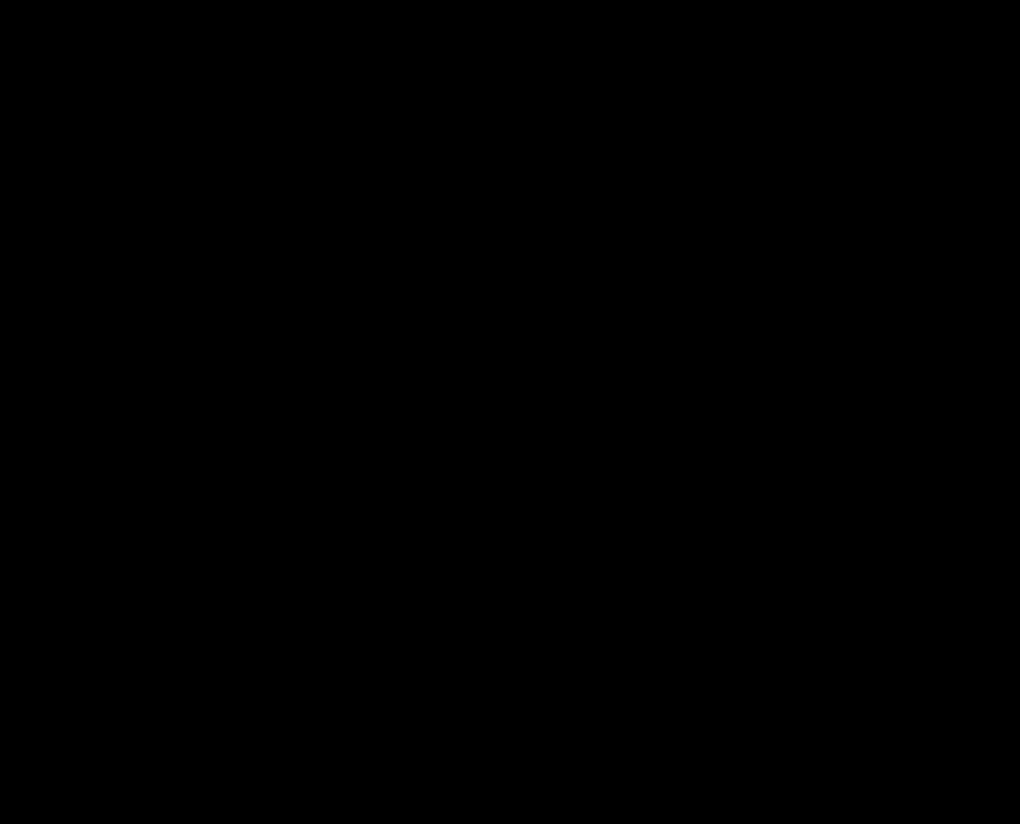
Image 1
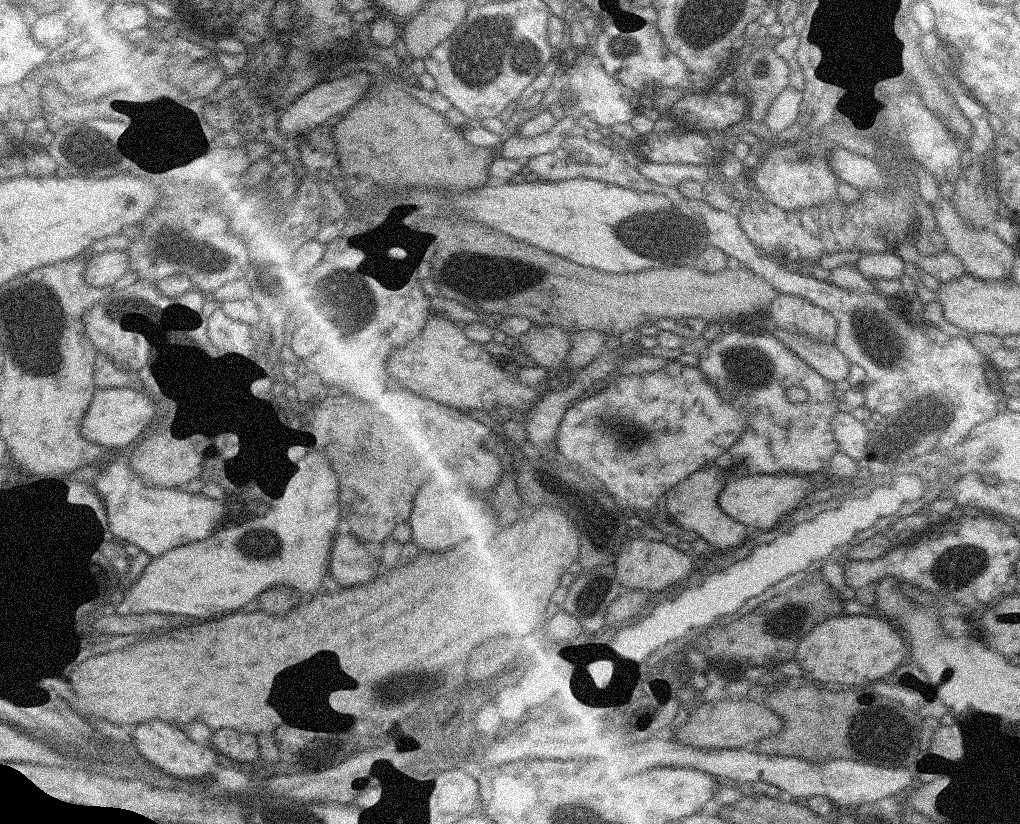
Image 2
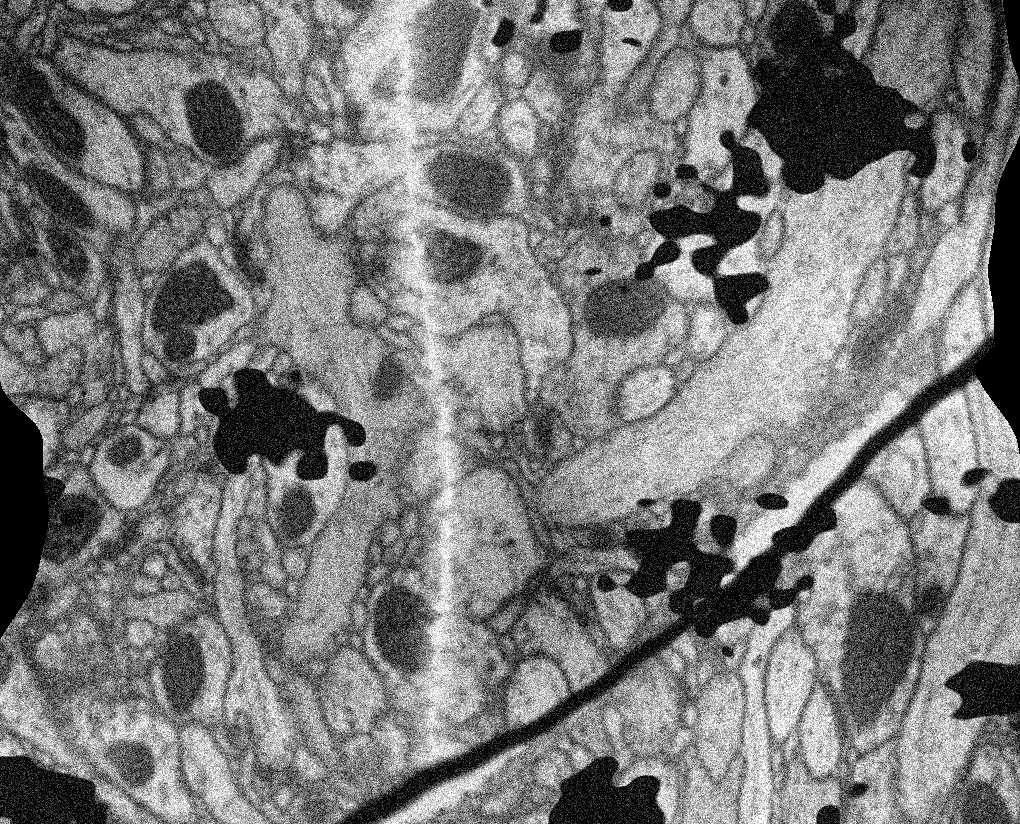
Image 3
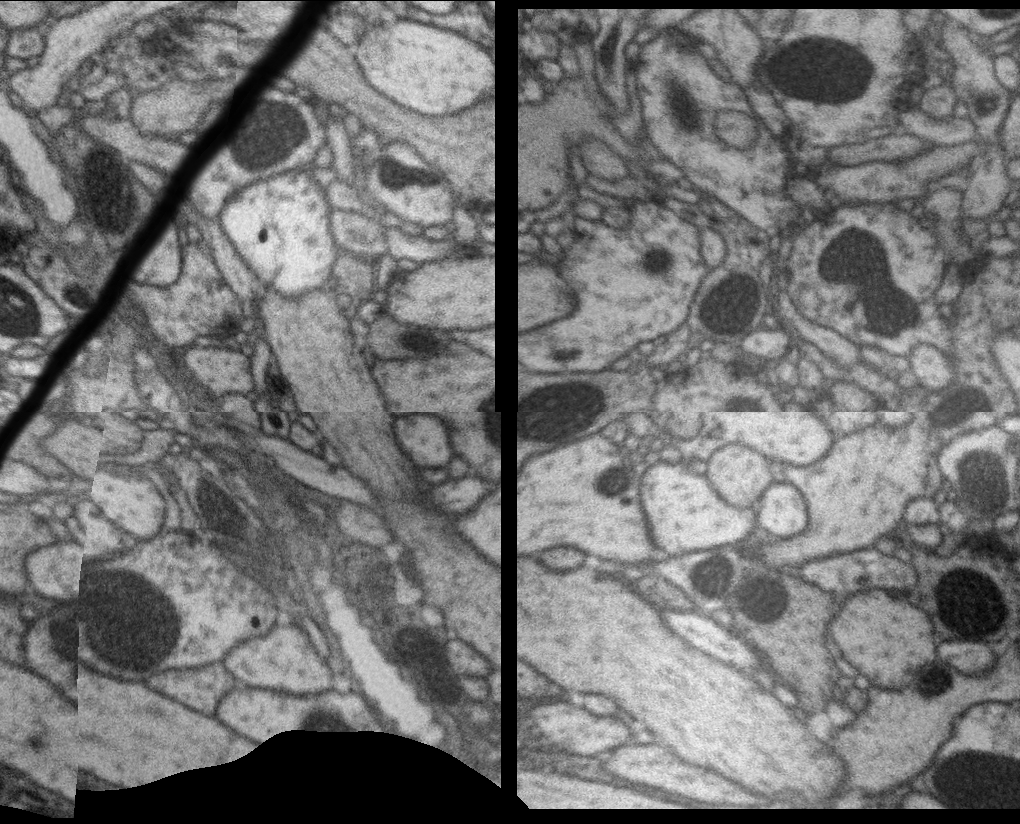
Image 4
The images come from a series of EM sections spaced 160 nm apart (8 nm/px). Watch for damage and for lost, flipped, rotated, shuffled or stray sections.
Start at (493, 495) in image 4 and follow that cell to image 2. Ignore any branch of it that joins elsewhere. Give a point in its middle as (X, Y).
(210, 577)

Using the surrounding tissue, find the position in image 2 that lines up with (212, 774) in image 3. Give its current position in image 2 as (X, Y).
(905, 208)

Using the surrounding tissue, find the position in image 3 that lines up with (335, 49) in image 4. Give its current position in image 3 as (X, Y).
(314, 569)

